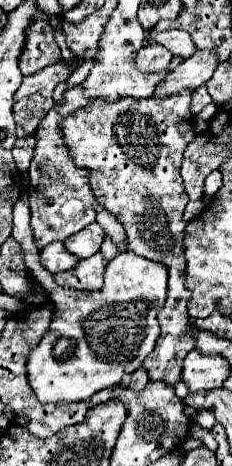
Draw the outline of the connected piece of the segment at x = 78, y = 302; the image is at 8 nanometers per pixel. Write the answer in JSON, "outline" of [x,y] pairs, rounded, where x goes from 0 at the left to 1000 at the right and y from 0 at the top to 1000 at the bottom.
{"outline":[[[573,541],[504,545],[453,575],[453,609],[409,627],[203,618],[237,670],[203,717],[125,760],[116,807],[177,867],[384,863],[444,833],[573,803],[685,725],[677,674],[720,639],[720,571]]]}

